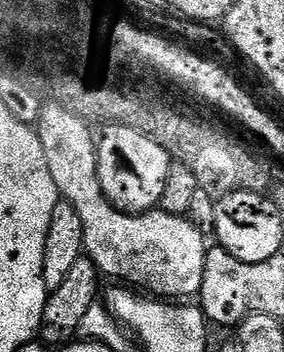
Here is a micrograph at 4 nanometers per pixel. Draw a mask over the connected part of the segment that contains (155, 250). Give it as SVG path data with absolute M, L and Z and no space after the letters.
M45 104L40 113L38 132L42 151L46 151L46 163L50 163L54 187L58 187L61 198L70 202L74 211L78 211L78 219L82 219L84 228L84 253L96 264L101 274L105 278L117 277L120 280L117 282L127 283L160 299L195 298L202 287L202 271L206 271L206 255L209 251L209 246L204 245L205 234L197 225L192 224L187 216L166 213L159 207L151 213L123 213L121 209L114 208L102 191L102 183L98 183L97 134L89 122L82 120L77 113L71 113L65 105Z

